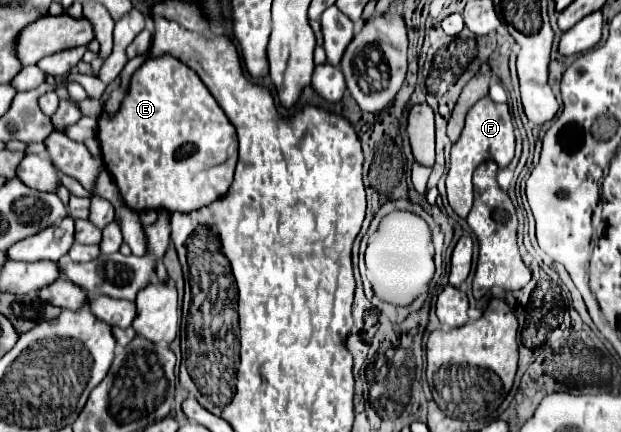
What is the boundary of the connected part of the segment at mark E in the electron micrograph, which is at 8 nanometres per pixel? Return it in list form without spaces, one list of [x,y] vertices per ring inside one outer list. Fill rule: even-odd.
[[[168,53],[150,57],[140,69],[136,69],[116,115],[104,115],[98,119],[98,139],[106,169],[118,185],[124,203],[138,213],[160,209],[170,213],[188,213],[220,199],[232,183],[238,159],[234,125],[228,121],[226,113],[206,89],[202,79],[198,79],[190,67]],[[180,143],[196,143],[196,155],[192,155],[192,159],[184,159],[184,163],[176,163],[176,159],[172,159],[172,151],[176,151]]]

